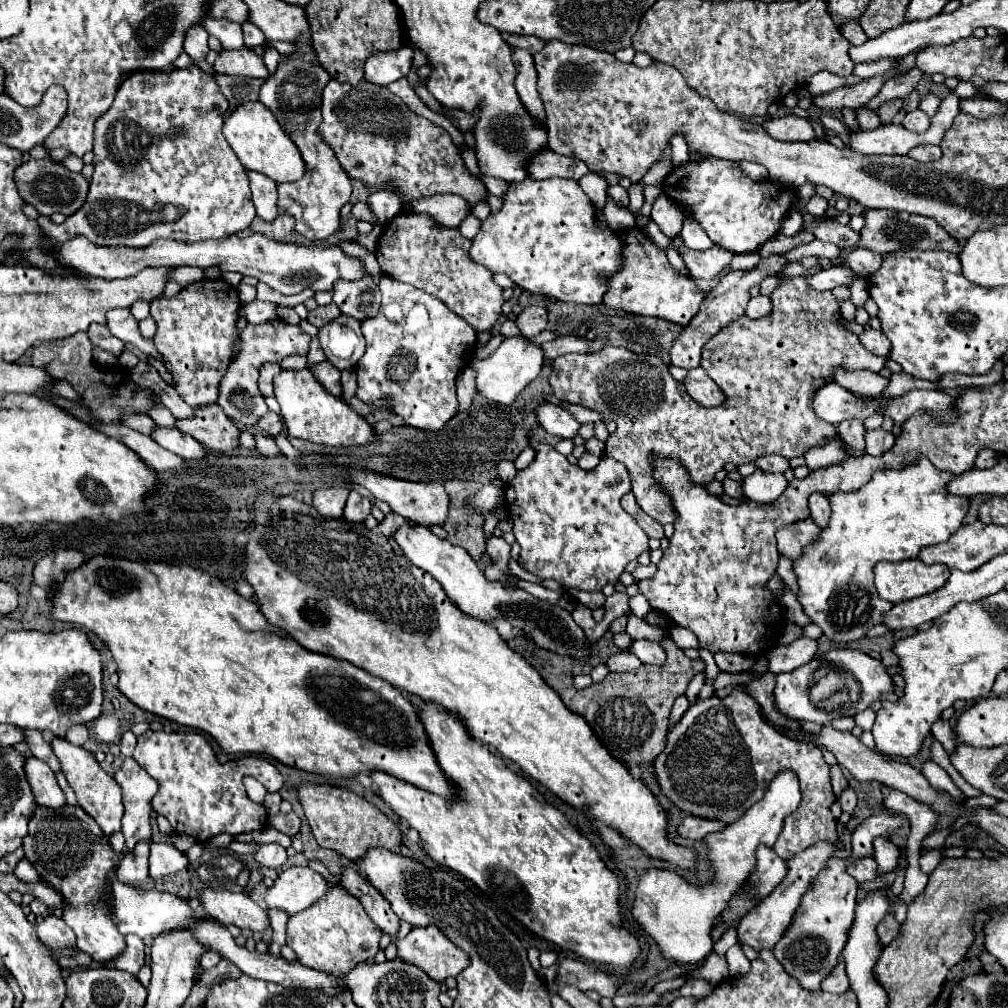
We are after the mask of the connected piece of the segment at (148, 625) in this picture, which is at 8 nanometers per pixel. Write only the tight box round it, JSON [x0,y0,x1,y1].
[51,556,455,796]

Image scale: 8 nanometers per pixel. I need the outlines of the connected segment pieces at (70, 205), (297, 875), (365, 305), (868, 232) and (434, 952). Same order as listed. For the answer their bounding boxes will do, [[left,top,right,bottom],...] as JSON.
[[15,158,89,216],[265,866,329,914],[333,276,381,322],[857,210,961,254],[397,926,469,982]]

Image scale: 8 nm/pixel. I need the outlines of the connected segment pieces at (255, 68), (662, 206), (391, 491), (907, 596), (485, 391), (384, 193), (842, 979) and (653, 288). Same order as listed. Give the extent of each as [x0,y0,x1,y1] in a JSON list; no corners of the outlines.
[[213,48,269,78],[651,194,683,236],[351,470,449,526],[873,558,949,604],[469,336,543,404],[367,190,401,224],[823,960,849,994],[603,230,705,326]]

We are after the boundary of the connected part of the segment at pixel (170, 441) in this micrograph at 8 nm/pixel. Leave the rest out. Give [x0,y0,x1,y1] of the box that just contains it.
[151,426,205,458]

